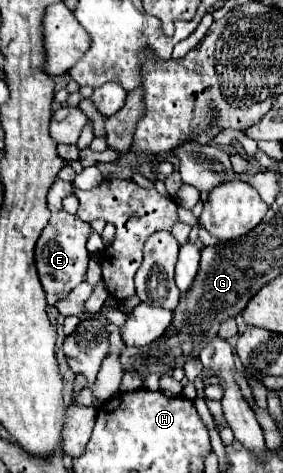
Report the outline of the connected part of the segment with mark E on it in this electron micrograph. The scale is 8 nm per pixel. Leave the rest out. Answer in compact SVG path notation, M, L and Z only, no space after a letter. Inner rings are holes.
M56 179L54 185L48 191L48 209L52 213L48 225L44 227L38 243L36 243L36 267L42 281L42 287L46 291L48 305L54 305L58 299L66 297L76 285L80 285L86 277L86 267L90 261L90 255L86 251L86 241L92 233L90 223L80 221L76 215L70 215L62 207L62 199L72 193L72 183L66 183L62 179Z

